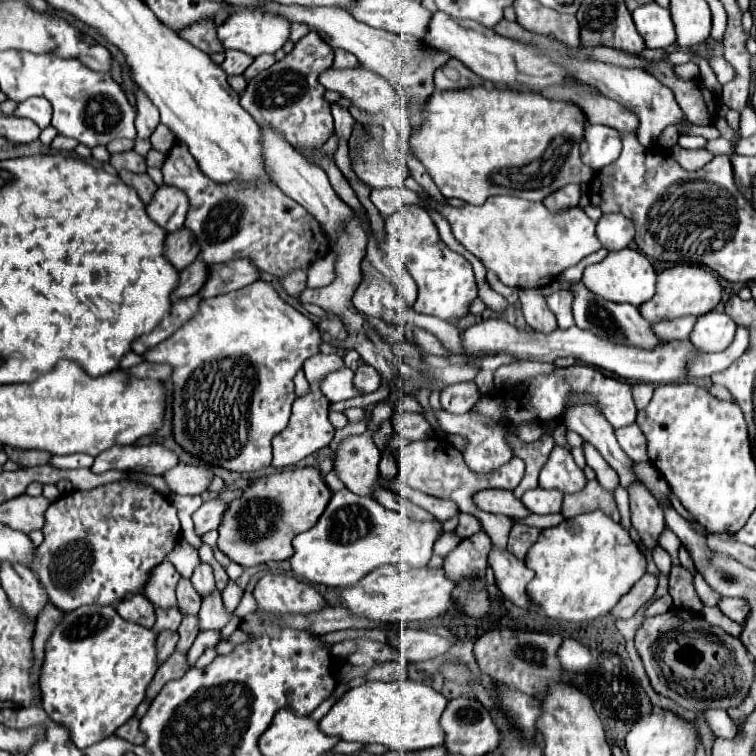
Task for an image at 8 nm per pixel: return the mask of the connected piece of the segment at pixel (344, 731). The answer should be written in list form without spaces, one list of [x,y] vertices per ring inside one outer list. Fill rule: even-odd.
[[[366,681],[360,687],[344,693],[332,709],[320,719],[318,727],[326,735],[340,737],[356,743],[380,743],[398,753],[410,753],[416,749],[430,749],[444,743],[444,731],[438,719],[448,705],[448,699],[434,691],[430,685],[416,681]]]

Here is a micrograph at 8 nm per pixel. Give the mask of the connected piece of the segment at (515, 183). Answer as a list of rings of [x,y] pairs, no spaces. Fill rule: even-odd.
[[[482,85],[482,89],[462,89],[462,93],[456,93],[454,89],[450,91],[434,91],[434,95],[428,99],[426,107],[424,107],[424,123],[418,131],[412,133],[410,139],[410,147],[412,153],[422,161],[422,165],[426,167],[426,171],[430,173],[430,177],[434,179],[434,183],[438,185],[438,189],[442,191],[444,197],[458,197],[470,205],[482,205],[490,195],[512,195],[512,197],[522,197],[528,201],[542,201],[544,197],[548,197],[550,193],[554,193],[556,189],[568,185],[568,183],[586,183],[592,179],[592,169],[588,169],[588,165],[582,163],[580,159],[580,143],[584,141],[584,113],[580,113],[580,109],[576,109],[576,105],[568,105],[564,101],[552,101],[548,97],[540,97],[540,93],[512,93],[512,89],[496,89],[496,87],[488,87]]]

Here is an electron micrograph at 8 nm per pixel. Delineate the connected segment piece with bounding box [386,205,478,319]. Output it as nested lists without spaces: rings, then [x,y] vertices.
[[[404,205],[386,221],[386,249],[396,251],[406,259],[404,263],[418,285],[418,301],[414,311],[434,315],[438,319],[464,317],[468,313],[470,301],[478,297],[472,265],[448,247],[432,247],[438,241],[440,235],[434,221],[420,205]]]

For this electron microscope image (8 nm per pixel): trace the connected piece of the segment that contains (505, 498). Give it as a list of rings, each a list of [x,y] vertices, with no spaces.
[[[504,489],[480,491],[480,495],[476,495],[476,505],[484,511],[508,515],[508,517],[514,517],[514,519],[524,519],[524,517],[530,515],[524,509],[524,503],[520,499],[516,499],[512,491],[504,491]]]

